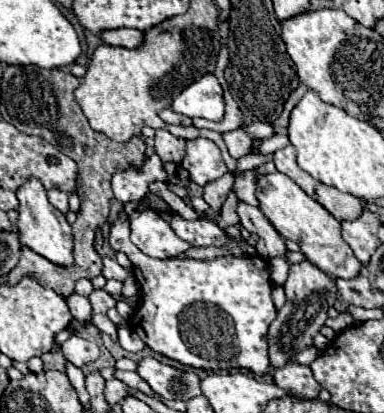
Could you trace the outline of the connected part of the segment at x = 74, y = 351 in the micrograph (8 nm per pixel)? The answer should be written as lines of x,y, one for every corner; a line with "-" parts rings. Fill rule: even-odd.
71,335
63,347
61,347
65,359
69,363
73,363
75,367
83,367
91,361
95,361
99,357
99,345
97,343
91,343
83,337
77,337
77,335

